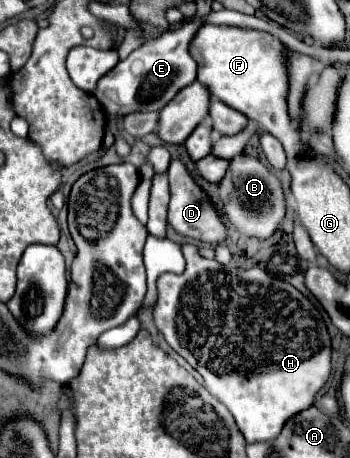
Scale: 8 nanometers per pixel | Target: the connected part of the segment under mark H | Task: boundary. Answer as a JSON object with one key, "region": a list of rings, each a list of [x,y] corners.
{"region":[[[182,244],[182,250],[186,272],[180,276],[162,274],[158,278],[154,324],[172,350],[202,374],[206,390],[232,412],[246,442],[270,442],[290,416],[314,404],[316,394],[330,378],[332,344],[326,320],[310,298],[262,268],[226,268],[216,260],[200,256],[196,244]]]}

